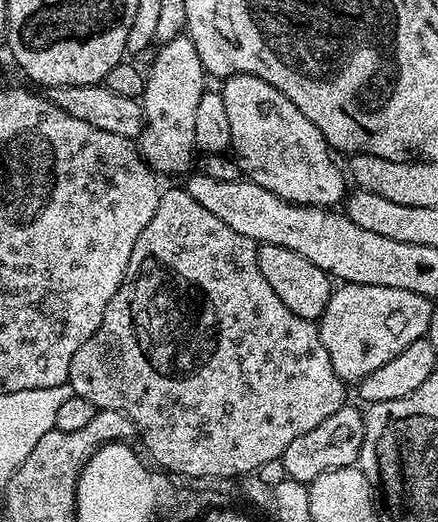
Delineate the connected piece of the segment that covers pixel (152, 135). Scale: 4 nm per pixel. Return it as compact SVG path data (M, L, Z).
M187 34L179 35L177 39L172 39L169 43L159 44L158 50L160 52L157 53L152 68L147 68L146 71L146 82L142 96L145 120L138 140L138 150L144 162L152 168L157 176L181 175L184 177L194 167L194 152L196 151L194 116L195 111L198 110L198 101L202 99L206 90L206 84L204 84L206 72L196 52L196 46L192 44L192 40L188 38Z

